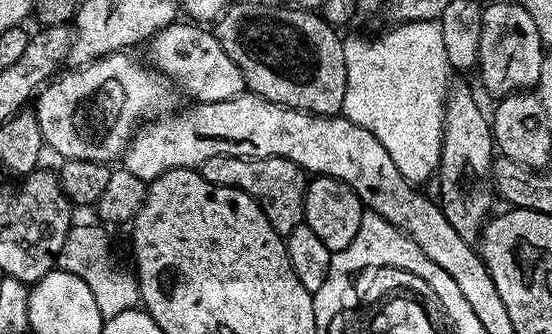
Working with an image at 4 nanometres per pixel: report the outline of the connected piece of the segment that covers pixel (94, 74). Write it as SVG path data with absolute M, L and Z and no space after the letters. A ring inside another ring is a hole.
M118 52L108 54L85 66L69 68L60 76L54 77L36 95L35 113L41 129L41 135L48 149L53 149L58 154L58 159L74 158L75 160L93 160L113 164L125 153L125 147L137 133L139 127L150 121L164 118L176 111L178 87L155 69L150 69L144 61L132 58L132 53Z

